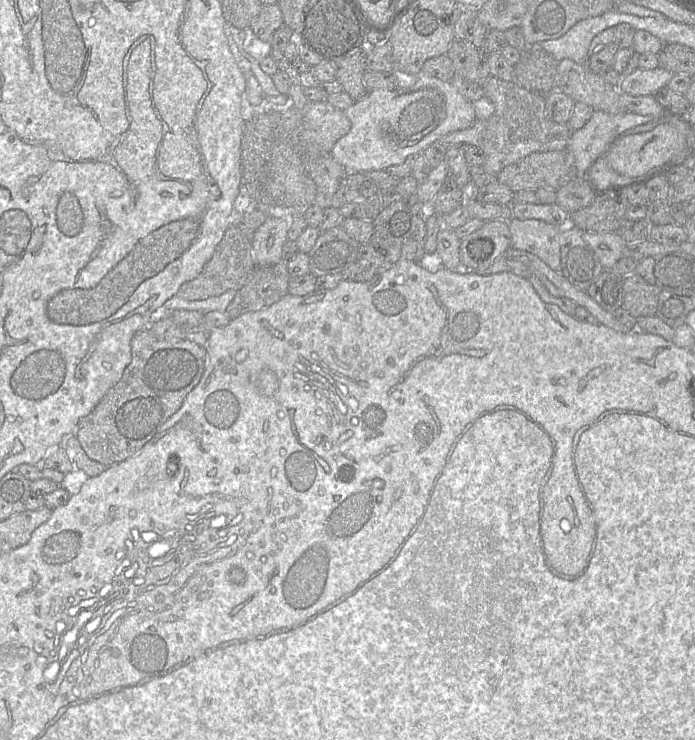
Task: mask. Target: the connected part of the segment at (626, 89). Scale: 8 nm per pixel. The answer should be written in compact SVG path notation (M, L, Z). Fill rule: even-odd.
M660 66L651 70L637 68L621 79L618 88L621 93L630 96L653 96L668 85L673 75Z

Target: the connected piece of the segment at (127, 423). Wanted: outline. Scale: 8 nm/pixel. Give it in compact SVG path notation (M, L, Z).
M144 329L137 332L131 342L131 361L125 368L120 380L108 390L95 408L88 415L82 417L78 422L74 435L88 457L110 467L137 454L144 445L157 434L161 426L180 409L186 396L199 383L206 366L206 359L206 348L188 339L162 340L155 337L150 329Z

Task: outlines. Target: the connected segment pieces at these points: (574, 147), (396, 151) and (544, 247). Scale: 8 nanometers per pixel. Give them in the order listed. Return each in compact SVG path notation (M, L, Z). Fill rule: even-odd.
M594 110L590 120L571 133L568 148L574 156L577 175L583 176L619 135L648 123L652 117L654 116L634 113L609 114Z
M418 74L416 82L409 87L394 90L373 90L343 110L351 123L349 132L340 138L331 150L331 156L346 173L384 171L402 164L408 157L422 153L428 146L443 136L470 127L476 120L473 104L451 82L444 82L430 75Z
M510 218L508 225L511 248L531 253L553 271L561 272L560 228L536 219Z

